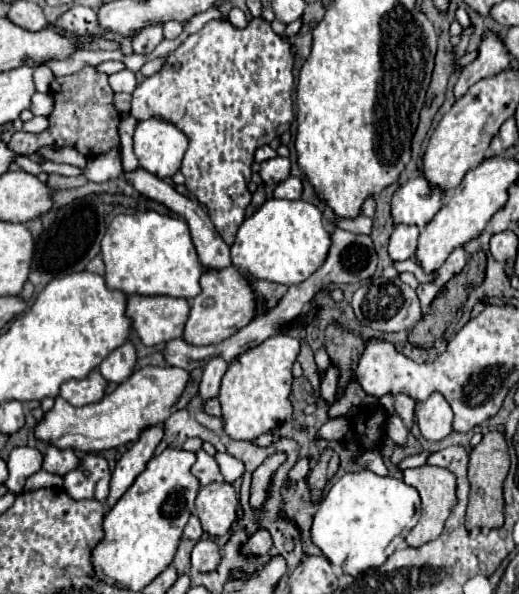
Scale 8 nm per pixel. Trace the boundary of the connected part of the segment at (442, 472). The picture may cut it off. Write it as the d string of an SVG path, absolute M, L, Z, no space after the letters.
M420 466L420 468L412 468L412 470L404 470L404 482L408 486L414 486L422 498L422 516L418 520L418 524L410 530L410 534L406 536L406 542L410 546L422 546L434 538L438 538L438 534L442 534L444 522L450 516L452 508L456 506L456 476L440 466Z

